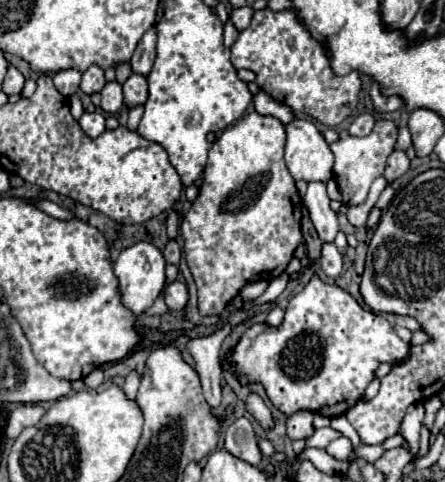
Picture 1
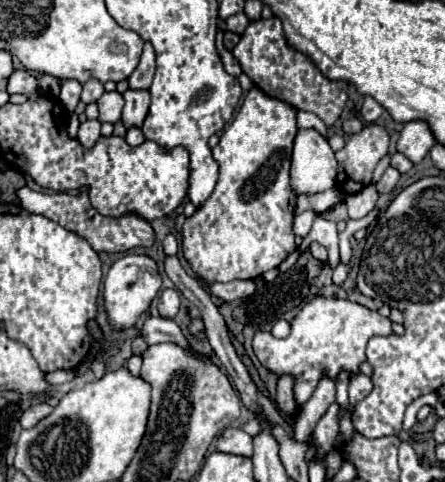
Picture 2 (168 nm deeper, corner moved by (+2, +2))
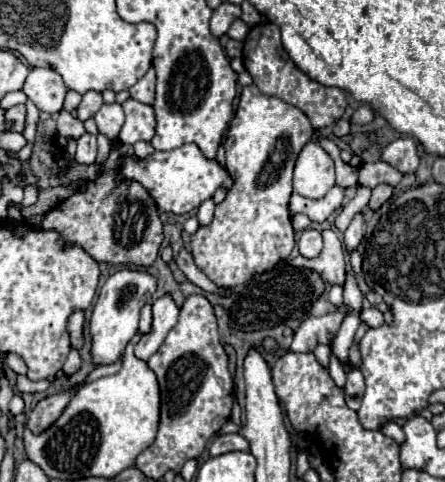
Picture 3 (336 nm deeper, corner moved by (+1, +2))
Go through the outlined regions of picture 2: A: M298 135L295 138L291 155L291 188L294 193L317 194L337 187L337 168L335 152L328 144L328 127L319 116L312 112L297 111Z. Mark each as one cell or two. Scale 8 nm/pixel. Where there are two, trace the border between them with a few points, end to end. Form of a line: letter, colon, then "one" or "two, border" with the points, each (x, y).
A: two, border (299, 129), (313, 128), (326, 138)

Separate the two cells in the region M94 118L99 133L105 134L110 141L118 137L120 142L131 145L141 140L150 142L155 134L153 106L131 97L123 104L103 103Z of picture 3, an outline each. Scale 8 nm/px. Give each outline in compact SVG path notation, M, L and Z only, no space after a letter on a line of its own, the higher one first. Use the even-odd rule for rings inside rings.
M131 97L122 105L126 120L118 134L120 142L130 145L141 140L150 142L153 139L156 127L153 106Z
M113 101L113 103L103 103L94 114L94 121L99 128L99 133L105 134L110 141L118 137L118 134L125 123L126 117L123 105Z

